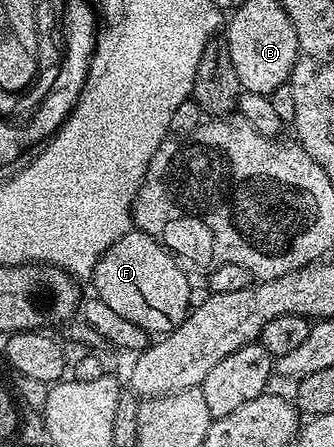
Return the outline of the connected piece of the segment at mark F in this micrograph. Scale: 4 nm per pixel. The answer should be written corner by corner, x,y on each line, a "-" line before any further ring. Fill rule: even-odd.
132,230
117,238
117,242
113,242
113,246
109,246
103,252
103,257
97,262
93,273
93,281
95,280
93,292
101,302
105,302
105,306
113,310
113,314
121,314
121,318
133,322
133,326
141,326
141,330
148,334
166,334
181,326
193,304
191,284
183,271
184,265
152,236

